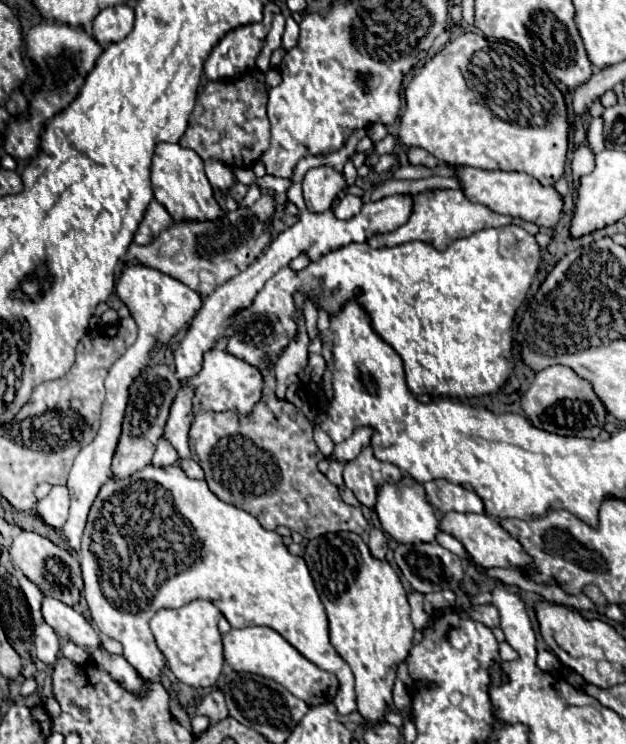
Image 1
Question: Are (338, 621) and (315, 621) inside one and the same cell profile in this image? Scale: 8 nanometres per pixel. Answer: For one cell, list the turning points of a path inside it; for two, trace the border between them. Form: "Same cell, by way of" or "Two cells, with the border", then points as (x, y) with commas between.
Two cells, with the border (309, 567), (309, 572), (321, 597), (321, 602), (323, 602), (325, 607), (331, 646), (347, 662), (354, 674)

